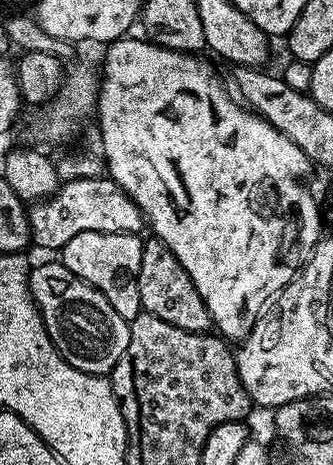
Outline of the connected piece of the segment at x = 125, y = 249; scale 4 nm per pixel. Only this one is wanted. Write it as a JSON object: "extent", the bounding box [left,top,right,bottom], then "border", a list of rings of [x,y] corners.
{"extent":[58,232,145,323],"border":[[[78,232],[58,252],[59,261],[74,276],[90,284],[122,316],[132,323],[141,314],[140,297],[138,296],[138,268],[142,268],[142,248],[145,239],[140,234],[123,234],[122,232]]]}

